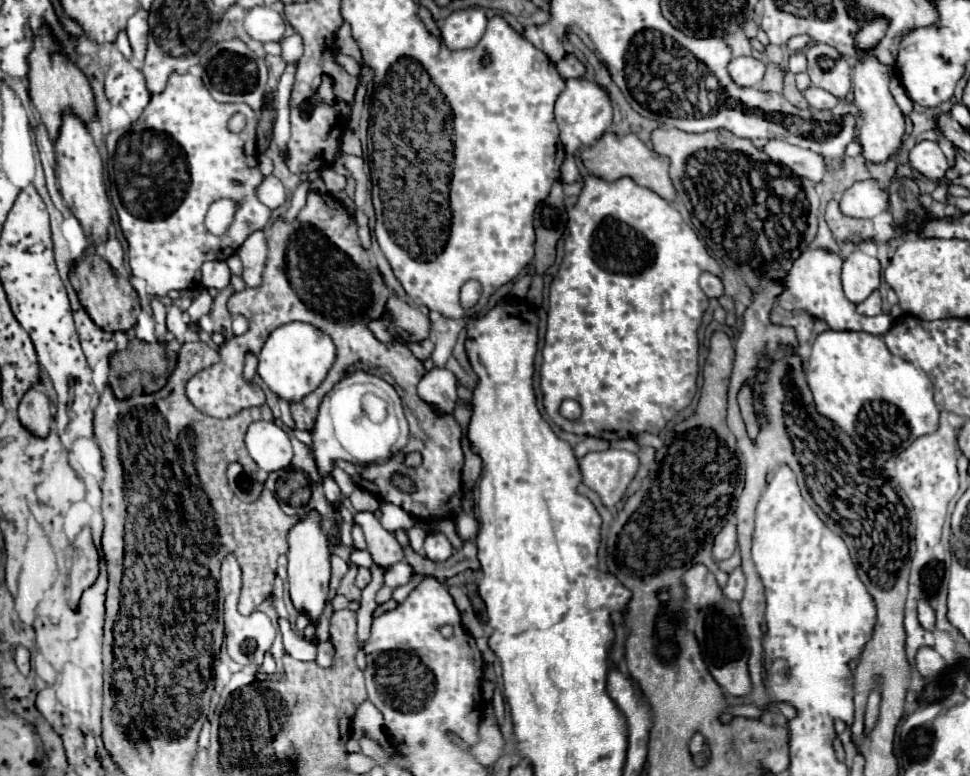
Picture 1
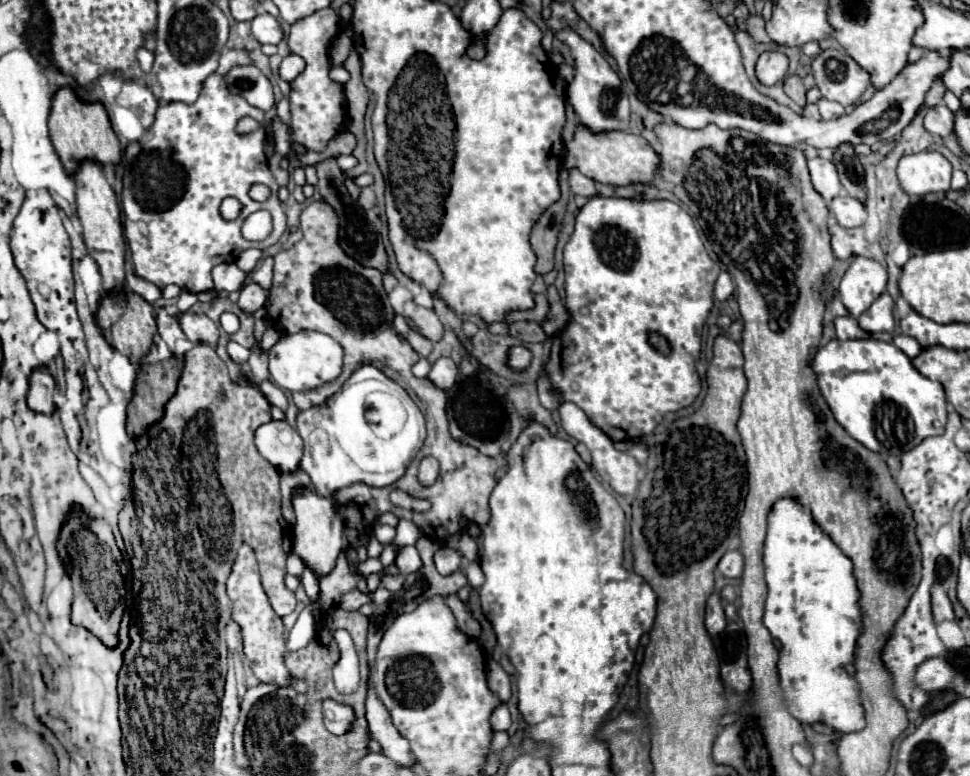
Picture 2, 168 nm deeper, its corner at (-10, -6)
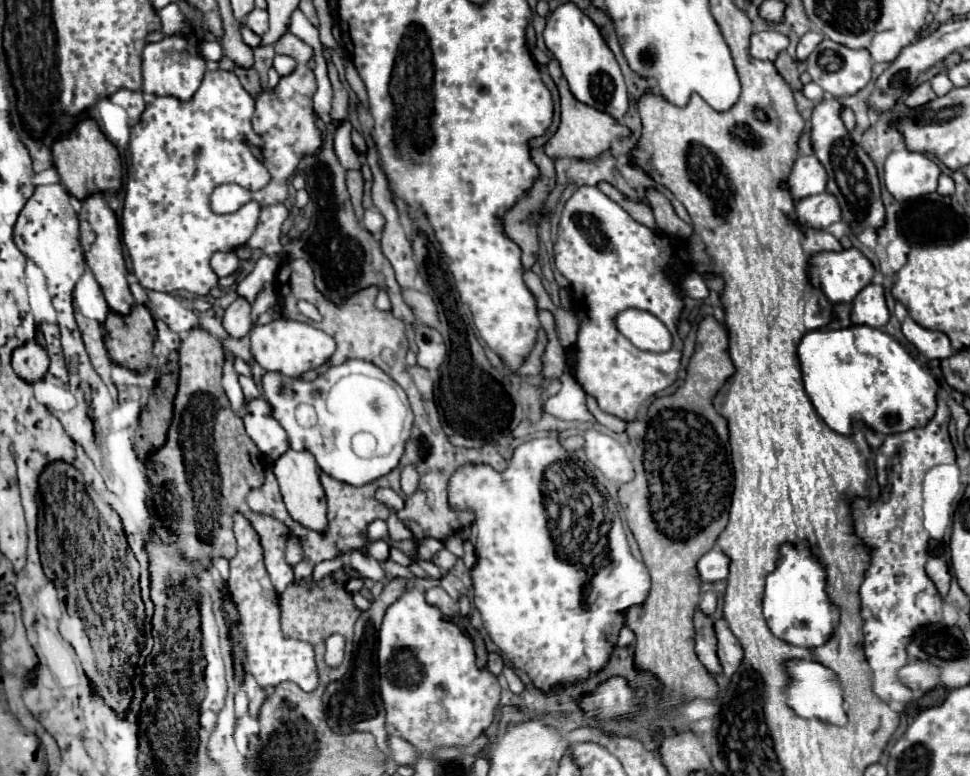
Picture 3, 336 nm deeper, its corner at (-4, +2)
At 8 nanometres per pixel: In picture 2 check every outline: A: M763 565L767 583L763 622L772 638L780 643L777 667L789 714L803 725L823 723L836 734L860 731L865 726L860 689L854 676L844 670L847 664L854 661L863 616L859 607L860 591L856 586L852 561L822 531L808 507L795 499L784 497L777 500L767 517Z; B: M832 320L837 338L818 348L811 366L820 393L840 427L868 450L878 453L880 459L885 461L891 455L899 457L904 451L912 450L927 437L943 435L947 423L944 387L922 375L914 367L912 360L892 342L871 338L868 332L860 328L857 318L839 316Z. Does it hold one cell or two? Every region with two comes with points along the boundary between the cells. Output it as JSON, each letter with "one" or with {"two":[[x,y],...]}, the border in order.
{"A":"one","B":{"two":[[869,337],[853,338],[837,338]]}}

